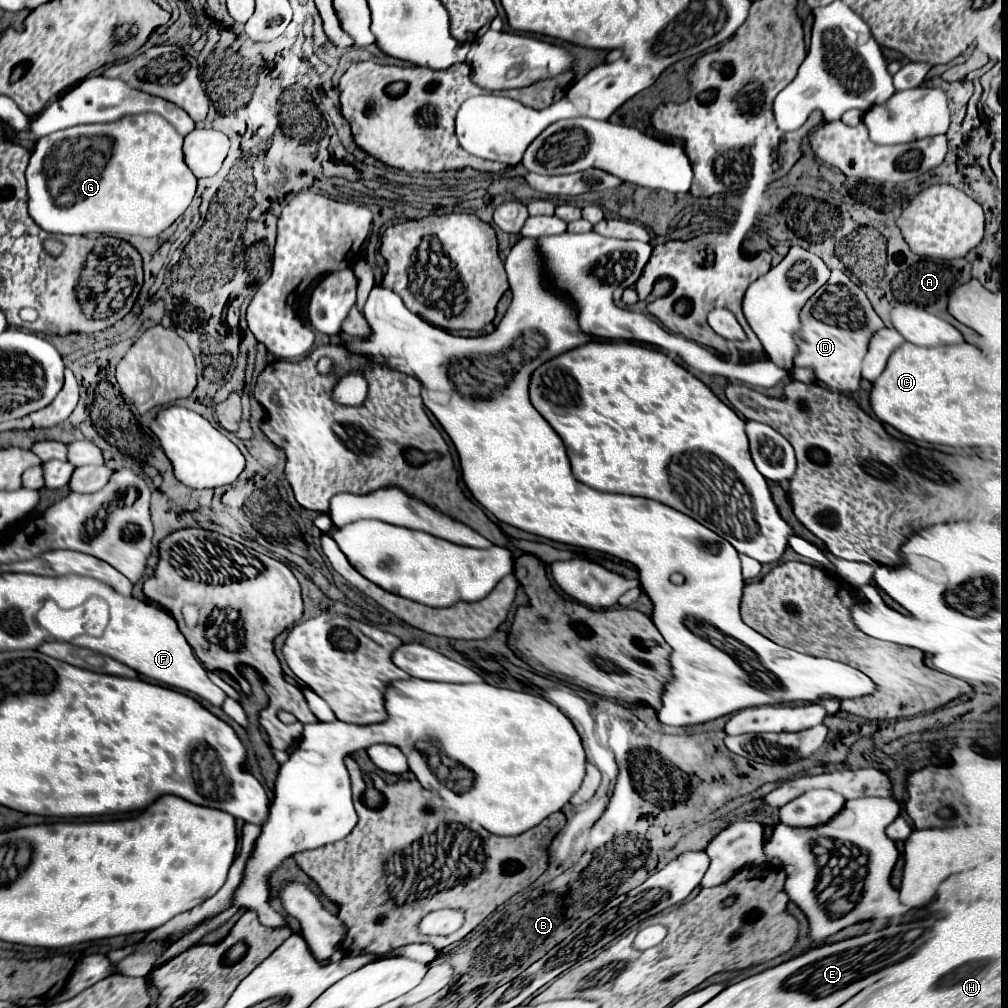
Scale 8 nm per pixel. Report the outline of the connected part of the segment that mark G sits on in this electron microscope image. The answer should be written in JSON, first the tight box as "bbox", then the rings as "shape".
{"bbox":[27,114,197,236],"shape":[[[157,114],[125,116],[109,124],[73,126],[41,138],[27,166],[29,214],[47,232],[53,234],[135,234],[159,236],[191,204],[197,178],[183,160],[183,136]]]}

